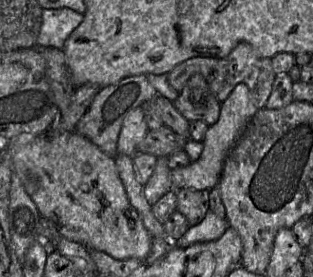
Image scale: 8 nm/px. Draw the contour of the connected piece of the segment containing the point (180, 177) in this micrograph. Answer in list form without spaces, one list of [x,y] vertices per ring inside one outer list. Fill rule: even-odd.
[[[243,83],[235,86],[227,99],[221,103],[220,108],[218,121],[208,126],[199,159],[188,166],[171,170],[170,176],[175,191],[183,188],[211,190],[217,187],[227,155],[240,139],[251,118],[259,110],[251,100],[249,88]]]

